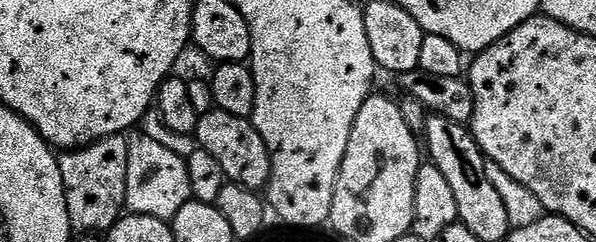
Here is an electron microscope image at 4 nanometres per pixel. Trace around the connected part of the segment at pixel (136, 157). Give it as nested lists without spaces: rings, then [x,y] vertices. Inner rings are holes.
[[[136,133],[127,135],[125,207],[133,214],[171,220],[178,208],[193,201],[187,161],[183,157],[179,158],[166,143],[159,142],[154,135]]]

